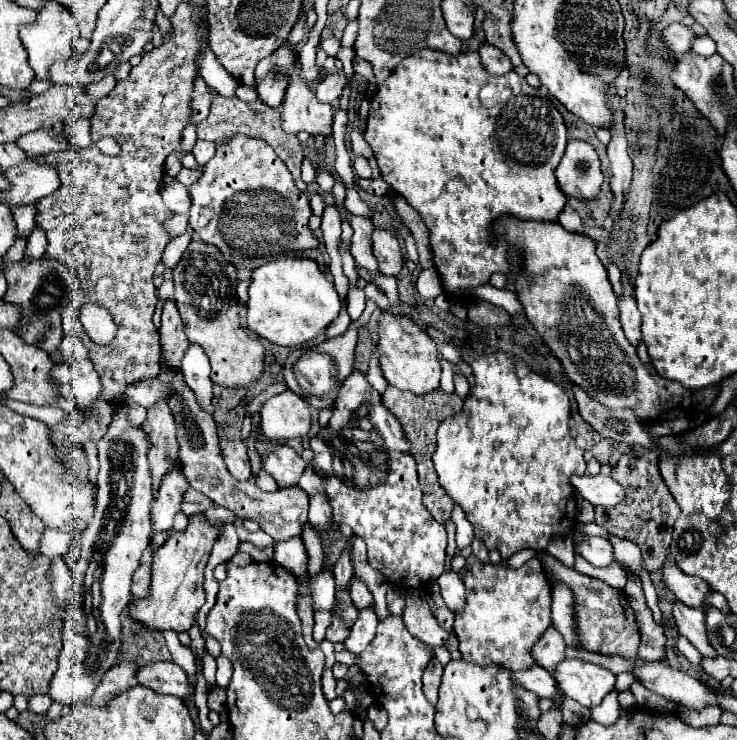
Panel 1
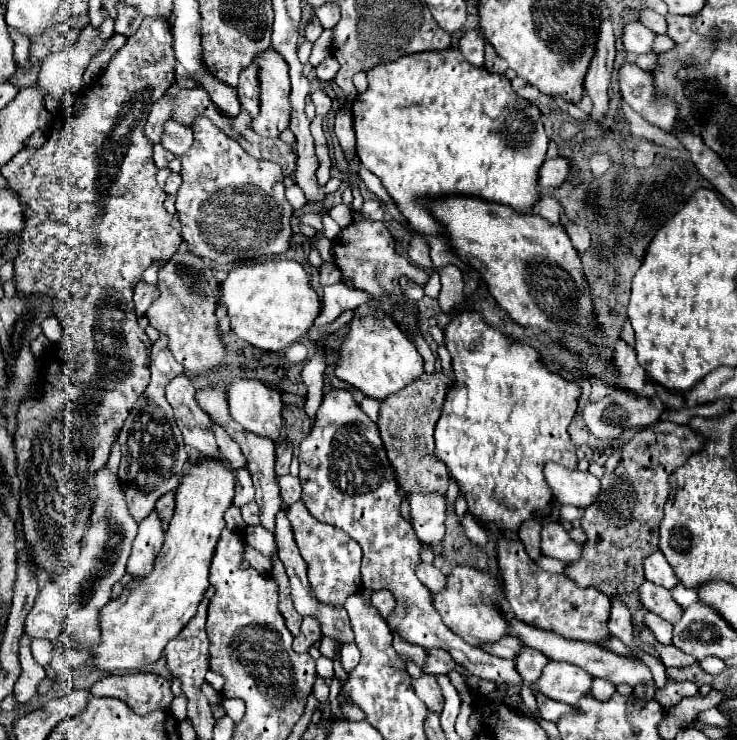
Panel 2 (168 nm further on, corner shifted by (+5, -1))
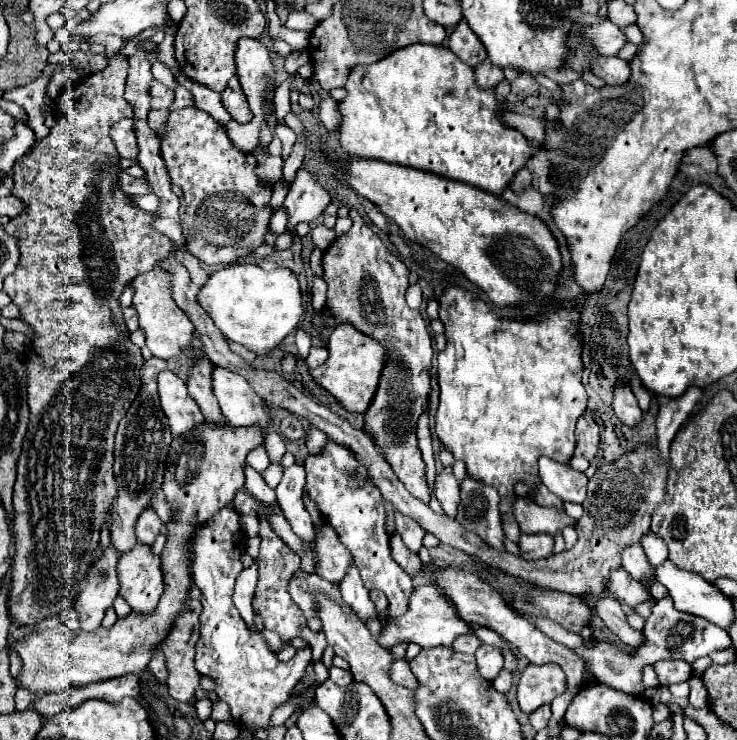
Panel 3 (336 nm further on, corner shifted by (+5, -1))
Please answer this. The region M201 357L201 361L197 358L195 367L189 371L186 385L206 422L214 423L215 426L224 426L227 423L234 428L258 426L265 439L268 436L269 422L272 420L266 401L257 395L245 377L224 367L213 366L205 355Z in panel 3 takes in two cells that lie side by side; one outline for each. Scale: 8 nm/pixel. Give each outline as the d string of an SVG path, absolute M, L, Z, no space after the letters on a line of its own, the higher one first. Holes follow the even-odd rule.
M201 355L202 359L196 359L195 367L189 371L189 380L186 382L188 392L195 399L201 414L206 422L214 423L215 426L224 426L226 420L213 391L213 363L208 357Z
M214 366L212 379L215 398L227 424L234 428L258 426L265 439L272 420L270 407L247 379L219 366Z

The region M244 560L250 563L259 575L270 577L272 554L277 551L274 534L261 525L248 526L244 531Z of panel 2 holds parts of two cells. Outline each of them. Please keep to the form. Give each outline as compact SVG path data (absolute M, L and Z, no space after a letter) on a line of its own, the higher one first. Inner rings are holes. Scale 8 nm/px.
M259 524L246 527L243 536L244 542L251 545L253 550L259 551L267 559L272 560L272 554L277 551L274 534L268 532Z
M251 545L244 546L244 560L250 563L250 568L255 569L259 575L263 577L270 577L272 569L272 560L267 559L265 555L259 551L253 550Z

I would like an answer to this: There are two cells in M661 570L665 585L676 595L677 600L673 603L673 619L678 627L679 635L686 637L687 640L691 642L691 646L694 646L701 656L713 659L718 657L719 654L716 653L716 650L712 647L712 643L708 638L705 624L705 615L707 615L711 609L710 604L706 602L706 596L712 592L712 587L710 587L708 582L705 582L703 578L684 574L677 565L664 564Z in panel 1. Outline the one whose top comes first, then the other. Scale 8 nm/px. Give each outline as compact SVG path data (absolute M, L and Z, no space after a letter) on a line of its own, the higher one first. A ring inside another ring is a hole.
M664 564L661 570L665 585L676 595L677 601L701 610L704 615L709 613L711 606L706 602L706 596L712 592L712 587L708 582L703 578L684 574L677 565Z
M677 600L673 604L673 619L679 635L686 637L701 656L713 659L718 657L719 654L716 653L708 638L704 613Z

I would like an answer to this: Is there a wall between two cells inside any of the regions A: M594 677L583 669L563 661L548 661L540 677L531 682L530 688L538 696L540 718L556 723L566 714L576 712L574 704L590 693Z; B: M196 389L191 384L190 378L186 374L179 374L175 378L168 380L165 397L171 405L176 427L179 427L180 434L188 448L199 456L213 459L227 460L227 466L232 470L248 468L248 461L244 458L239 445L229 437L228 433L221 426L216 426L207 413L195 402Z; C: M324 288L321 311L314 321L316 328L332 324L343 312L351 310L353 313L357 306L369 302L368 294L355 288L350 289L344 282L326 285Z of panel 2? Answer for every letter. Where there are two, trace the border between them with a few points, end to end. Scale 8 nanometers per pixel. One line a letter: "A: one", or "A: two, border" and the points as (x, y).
A: two, border (538, 697), (552, 698), (570, 703), (573, 706)
B: two, border (213, 423), (215, 446), (221, 458)
C: one

